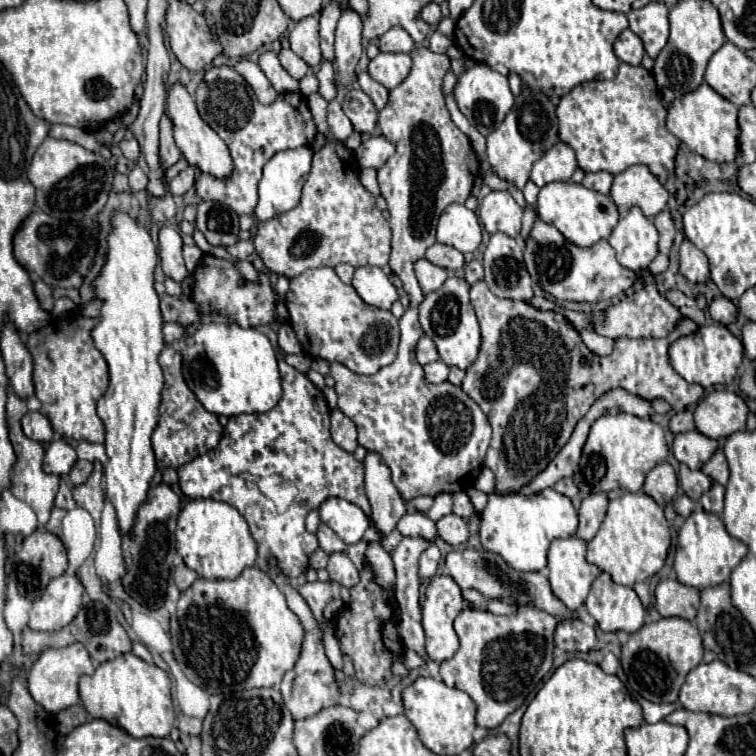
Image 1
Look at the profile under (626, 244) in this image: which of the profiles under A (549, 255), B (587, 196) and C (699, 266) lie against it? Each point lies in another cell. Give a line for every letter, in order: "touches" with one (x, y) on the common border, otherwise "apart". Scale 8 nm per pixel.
A: touches (617, 259)
B: touches (613, 228)
C: apart

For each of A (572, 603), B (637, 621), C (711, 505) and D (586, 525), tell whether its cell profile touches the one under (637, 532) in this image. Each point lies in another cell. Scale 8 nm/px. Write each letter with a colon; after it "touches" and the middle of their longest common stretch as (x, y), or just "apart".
A: touches (590, 562)
B: touches (615, 582)
C: apart
D: touches (600, 524)

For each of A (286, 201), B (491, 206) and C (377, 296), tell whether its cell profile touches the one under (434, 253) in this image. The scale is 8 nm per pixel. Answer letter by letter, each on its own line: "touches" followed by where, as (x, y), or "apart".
A: apart
B: apart
C: apart

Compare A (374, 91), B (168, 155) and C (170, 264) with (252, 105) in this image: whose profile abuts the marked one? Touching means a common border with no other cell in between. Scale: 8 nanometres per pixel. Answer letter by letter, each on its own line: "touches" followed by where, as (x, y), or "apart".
A: apart
B: apart
C: apart

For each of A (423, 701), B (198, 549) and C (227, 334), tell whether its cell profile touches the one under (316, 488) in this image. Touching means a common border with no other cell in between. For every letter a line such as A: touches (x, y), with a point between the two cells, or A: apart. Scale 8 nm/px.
A: apart
B: touches (239, 514)
C: touches (277, 401)

